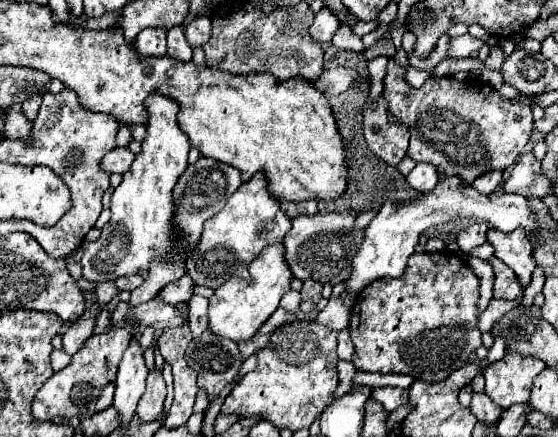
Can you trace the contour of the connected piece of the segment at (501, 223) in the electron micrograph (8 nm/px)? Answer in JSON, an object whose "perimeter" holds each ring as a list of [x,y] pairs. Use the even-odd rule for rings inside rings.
{"perimeter":[[[445,177],[437,183],[437,187],[429,193],[425,193],[421,199],[409,203],[409,205],[395,205],[385,203],[381,211],[373,217],[373,221],[363,231],[363,241],[359,245],[357,255],[353,257],[353,269],[349,273],[349,279],[345,279],[345,291],[359,293],[375,279],[383,277],[399,277],[403,275],[407,267],[407,259],[411,257],[415,245],[419,243],[419,235],[433,227],[441,225],[453,217],[479,217],[491,227],[501,231],[513,231],[515,227],[523,227],[527,233],[537,227],[533,221],[533,213],[529,211],[527,199],[523,195],[483,195],[475,191],[471,185],[463,185],[459,179]]]}

